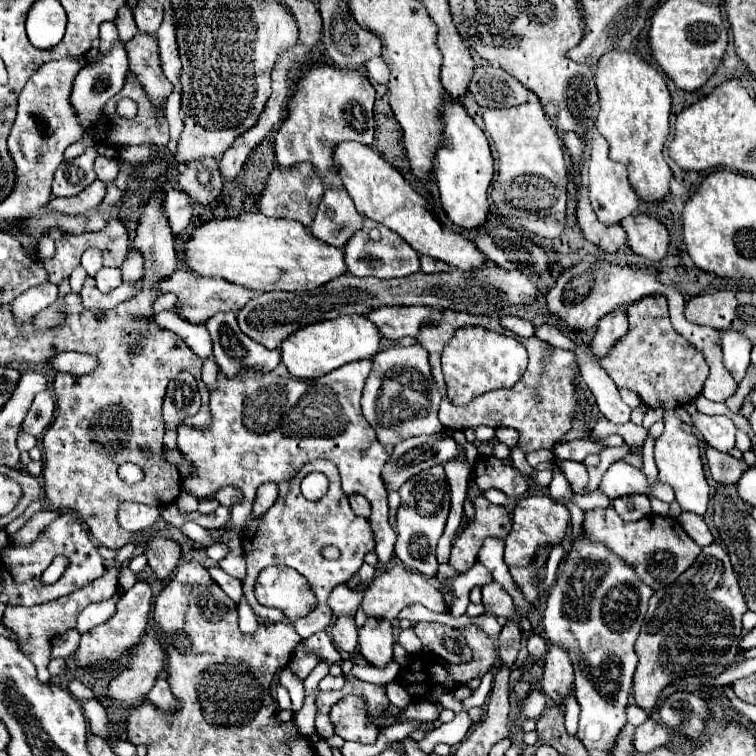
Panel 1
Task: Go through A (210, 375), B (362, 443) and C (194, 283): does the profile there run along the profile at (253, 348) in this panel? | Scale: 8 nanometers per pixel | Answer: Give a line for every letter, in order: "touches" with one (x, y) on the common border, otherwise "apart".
A: touches (215, 362)
B: touches (225, 375)
C: touches (218, 313)

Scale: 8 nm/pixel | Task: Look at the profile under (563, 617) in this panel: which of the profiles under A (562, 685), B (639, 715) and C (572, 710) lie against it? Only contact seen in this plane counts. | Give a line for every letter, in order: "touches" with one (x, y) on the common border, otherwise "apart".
A: touches (571, 663)
B: touches (625, 713)
C: touches (578, 713)

